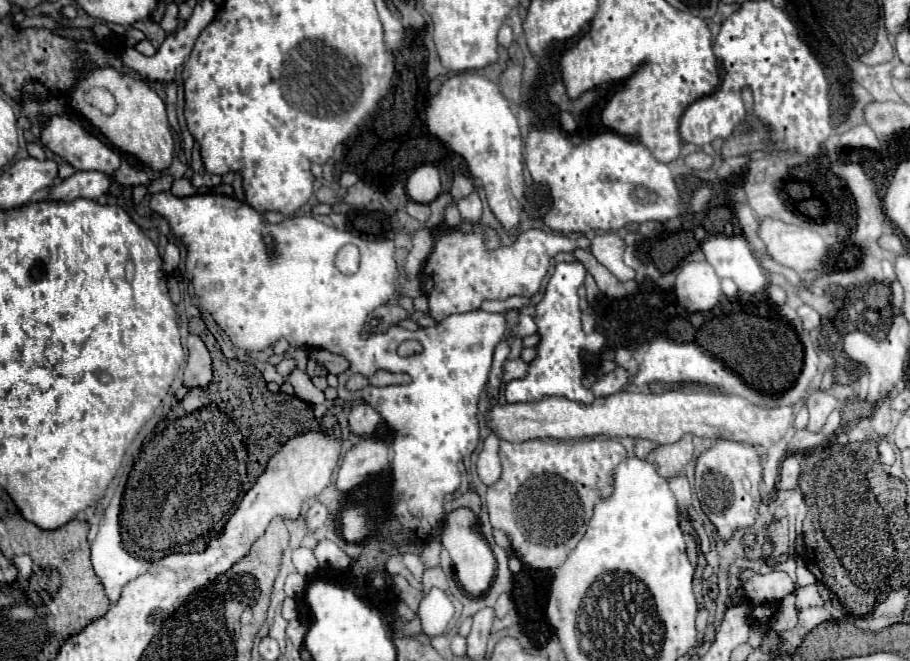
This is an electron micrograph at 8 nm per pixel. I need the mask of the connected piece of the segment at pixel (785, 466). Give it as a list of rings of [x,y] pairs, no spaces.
[[[795,453],[795,455],[785,457],[785,461],[781,463],[781,481],[777,485],[779,489],[797,487],[799,475],[801,475],[801,459],[803,459],[801,453]]]

